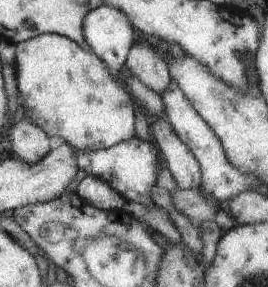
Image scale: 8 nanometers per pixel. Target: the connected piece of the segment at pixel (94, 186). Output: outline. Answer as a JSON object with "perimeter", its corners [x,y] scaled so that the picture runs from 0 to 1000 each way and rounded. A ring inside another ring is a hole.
{"perimeter":[[[336,606],[291,641],[280,669],[299,693],[384,735],[451,732],[478,711],[478,697],[396,631]]]}

